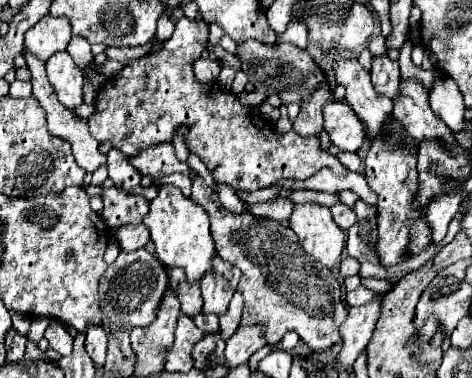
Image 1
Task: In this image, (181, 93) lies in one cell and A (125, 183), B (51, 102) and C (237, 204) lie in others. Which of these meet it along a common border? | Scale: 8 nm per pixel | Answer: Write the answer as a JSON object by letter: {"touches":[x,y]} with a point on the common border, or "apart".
{"A":{"touches":[121,151]},"B":{"touches":[91,132]},"C":{"touches":[226,183]}}

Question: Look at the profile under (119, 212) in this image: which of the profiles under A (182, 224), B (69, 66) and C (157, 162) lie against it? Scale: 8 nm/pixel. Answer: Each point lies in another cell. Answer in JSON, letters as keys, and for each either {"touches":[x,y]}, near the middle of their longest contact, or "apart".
{"A":{"touches":[146,212]},"B":"apart","C":"apart"}

